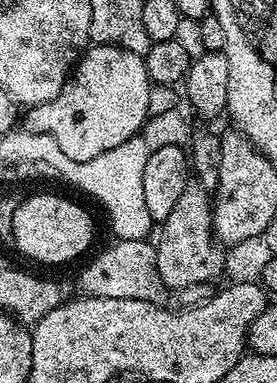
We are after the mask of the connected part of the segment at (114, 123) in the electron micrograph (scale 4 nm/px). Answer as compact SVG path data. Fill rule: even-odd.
M95 44L80 55L73 71L63 82L63 89L55 100L28 107L23 116L22 131L33 132L40 137L51 136L50 143L58 148L65 158L80 164L121 146L129 138L140 135L143 125L148 120L149 92L152 86L147 77L147 61L142 55L130 52L130 47L117 44Z

